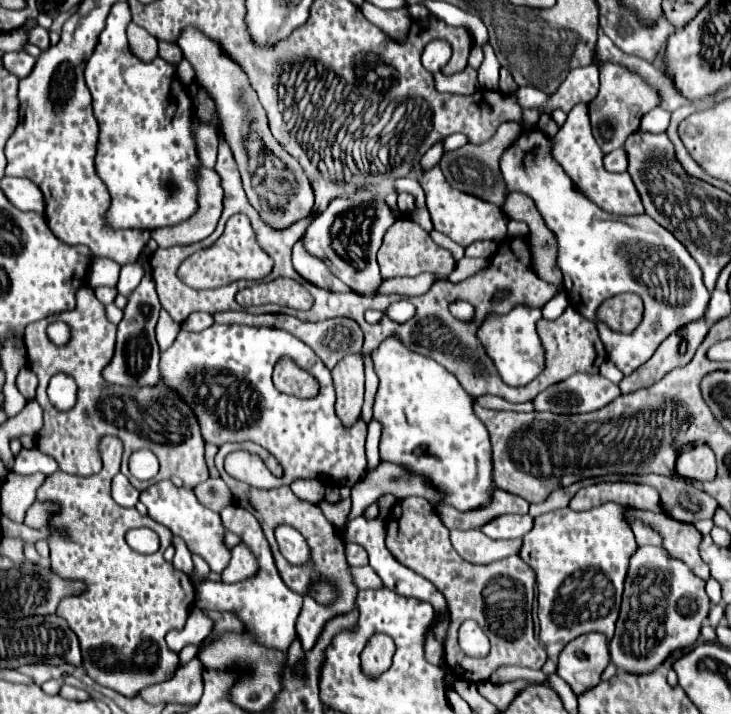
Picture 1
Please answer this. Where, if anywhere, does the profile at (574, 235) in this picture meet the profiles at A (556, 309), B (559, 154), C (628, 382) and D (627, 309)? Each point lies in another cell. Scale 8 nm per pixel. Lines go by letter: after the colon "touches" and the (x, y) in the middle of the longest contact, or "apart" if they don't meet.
A: touches (567, 295)
B: touches (573, 183)
C: touches (660, 344)
D: touches (618, 294)

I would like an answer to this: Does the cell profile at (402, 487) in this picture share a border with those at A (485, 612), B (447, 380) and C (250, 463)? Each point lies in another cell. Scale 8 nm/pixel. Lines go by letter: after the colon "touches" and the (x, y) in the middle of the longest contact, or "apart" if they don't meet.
A: touches (417, 496)
B: touches (416, 476)
C: touches (359, 479)

